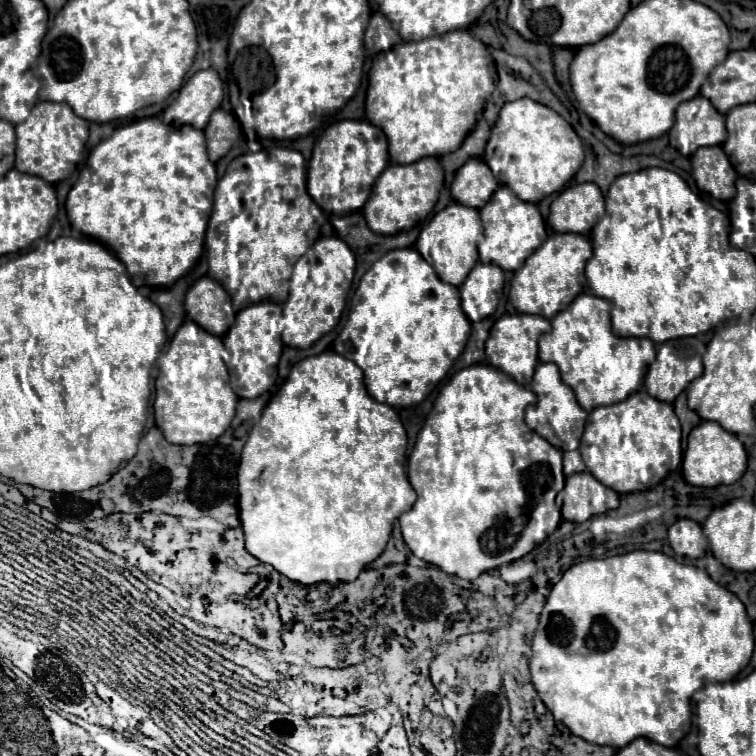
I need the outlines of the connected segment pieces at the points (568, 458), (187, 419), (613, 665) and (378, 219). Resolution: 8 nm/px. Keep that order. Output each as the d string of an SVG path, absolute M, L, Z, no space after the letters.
M572 450L572 452L564 452L564 474L566 476L572 476L576 472L584 472L586 466L582 462L582 456L578 450Z
M186 320L178 332L174 334L170 348L164 356L158 358L158 378L156 378L156 400L154 400L154 416L156 426L162 430L164 438L170 444L204 444L216 440L230 426L238 396L230 388L230 352L224 346L224 336L212 336L204 332L196 322Z
M636 550L630 554L622 554L622 556L594 558L594 560L574 564L564 572L562 580L554 584L548 598L550 600L546 600L546 606L540 614L540 624L538 624L534 642L532 642L532 660L530 660L532 684L536 692L540 694L542 702L546 704L546 708L554 714L554 718L566 724L572 730L572 734L584 738L590 744L624 748L634 738L642 736L642 738L654 740L668 748L676 746L690 730L690 698L696 690L700 690L706 682L728 682L736 678L736 674L744 670L746 664L750 662L754 651L753 623L746 614L744 604L732 592L716 584L704 570L688 566L688 564L680 564L662 552Z
M424 158L406 166L390 164L378 176L372 188L372 196L364 204L364 216L368 226L376 234L398 234L402 230L410 230L432 212L442 184L444 184L444 170L440 168L438 158Z

